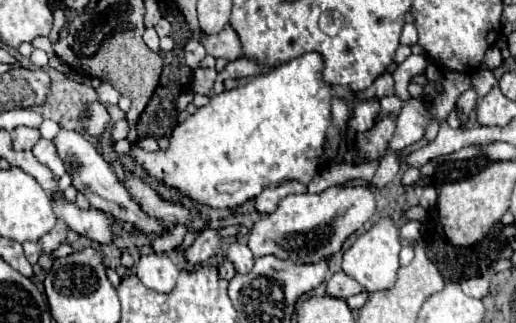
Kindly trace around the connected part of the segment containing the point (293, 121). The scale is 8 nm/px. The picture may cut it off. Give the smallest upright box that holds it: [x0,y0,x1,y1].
[130,53,332,209]

